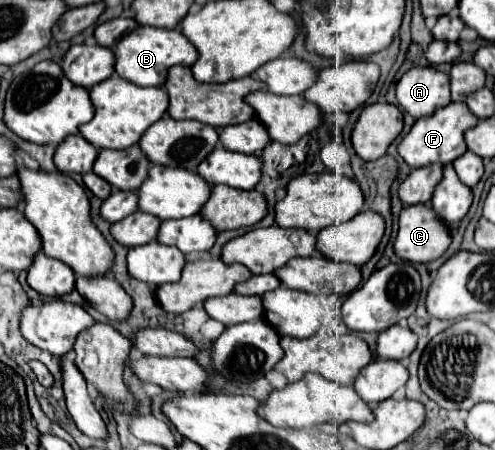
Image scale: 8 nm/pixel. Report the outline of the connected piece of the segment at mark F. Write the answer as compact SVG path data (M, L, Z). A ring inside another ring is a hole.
M449 103L445 107L437 107L433 111L433 115L427 115L423 119L415 121L411 131L403 137L397 151L411 169L419 169L419 167L425 167L431 163L443 163L443 165L451 163L467 151L463 135L467 129L475 127L477 121L479 119L469 111L467 103Z

